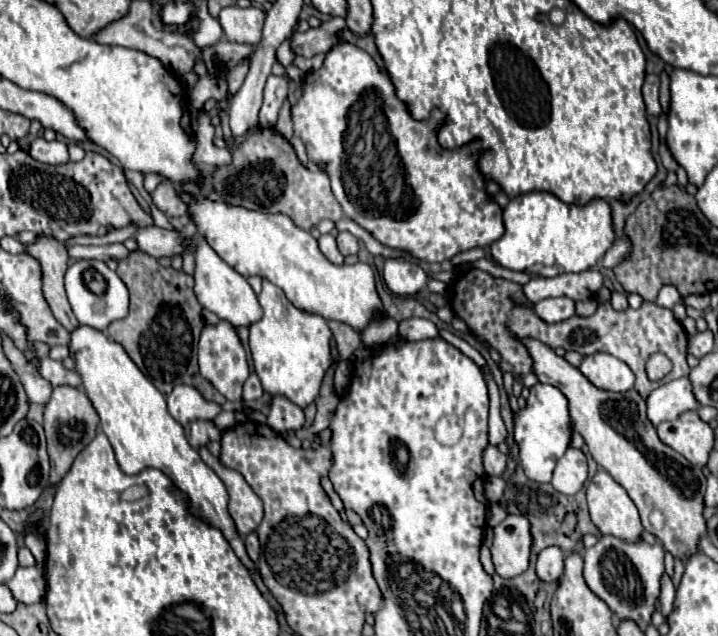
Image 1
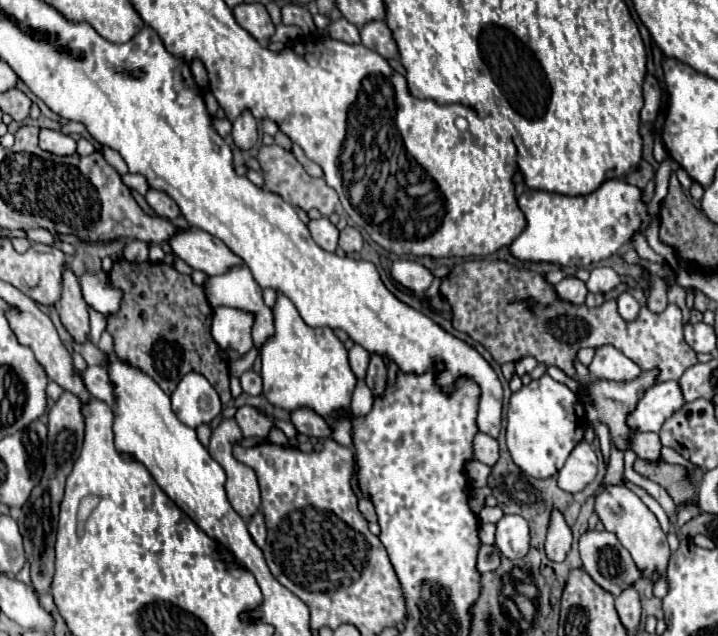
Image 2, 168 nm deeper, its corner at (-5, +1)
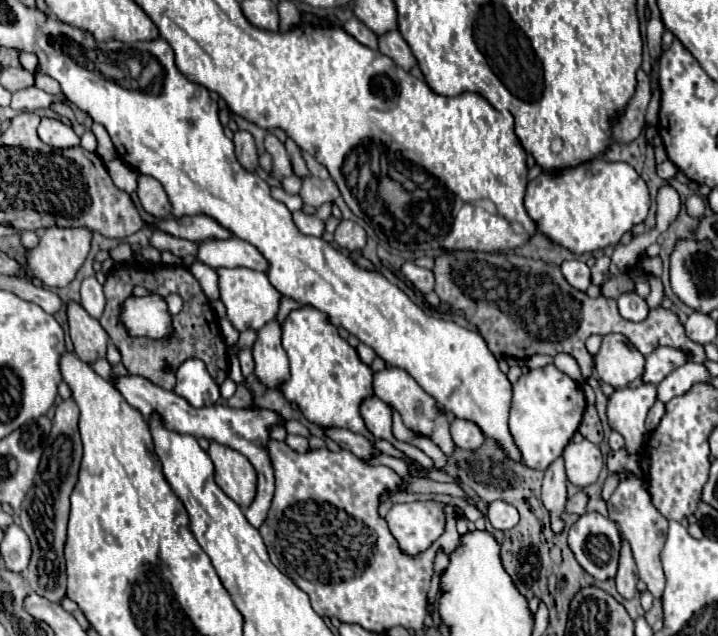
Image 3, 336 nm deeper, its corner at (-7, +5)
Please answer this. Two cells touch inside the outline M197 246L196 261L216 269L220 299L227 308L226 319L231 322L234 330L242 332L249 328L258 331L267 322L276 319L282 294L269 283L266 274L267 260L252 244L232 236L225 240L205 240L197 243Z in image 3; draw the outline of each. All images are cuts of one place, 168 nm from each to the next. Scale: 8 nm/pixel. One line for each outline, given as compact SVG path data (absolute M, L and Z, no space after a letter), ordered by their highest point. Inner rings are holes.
M236 236L225 240L212 239L197 243L196 261L214 269L239 268L266 272L268 263L263 255L249 242Z
M245 267L216 269L216 272L219 276L220 299L227 308L226 319L234 330L242 332L249 328L258 331L267 322L276 319L282 294L269 283L266 272Z

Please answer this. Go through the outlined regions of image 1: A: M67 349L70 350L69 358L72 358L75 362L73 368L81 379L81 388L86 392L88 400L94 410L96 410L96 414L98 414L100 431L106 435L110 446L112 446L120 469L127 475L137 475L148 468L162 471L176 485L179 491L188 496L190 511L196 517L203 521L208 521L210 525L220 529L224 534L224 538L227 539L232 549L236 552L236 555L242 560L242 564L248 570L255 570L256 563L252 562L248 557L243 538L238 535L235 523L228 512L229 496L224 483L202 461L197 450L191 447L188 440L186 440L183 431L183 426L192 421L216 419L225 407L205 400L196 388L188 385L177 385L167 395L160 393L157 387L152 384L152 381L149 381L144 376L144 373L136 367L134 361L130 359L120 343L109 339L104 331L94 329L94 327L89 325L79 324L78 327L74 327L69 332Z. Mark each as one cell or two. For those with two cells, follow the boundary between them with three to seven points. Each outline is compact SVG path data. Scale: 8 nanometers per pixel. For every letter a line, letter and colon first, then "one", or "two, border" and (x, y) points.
A: two, border (166, 395), (164, 398), (167, 412), (182, 426)

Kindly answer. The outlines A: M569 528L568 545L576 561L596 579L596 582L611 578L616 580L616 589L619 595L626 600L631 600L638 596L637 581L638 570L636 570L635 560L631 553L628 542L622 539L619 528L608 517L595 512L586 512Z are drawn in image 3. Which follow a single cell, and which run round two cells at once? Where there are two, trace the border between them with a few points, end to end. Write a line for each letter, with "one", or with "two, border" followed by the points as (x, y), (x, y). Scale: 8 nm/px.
A: two, border (622, 539), (618, 559), (614, 579)

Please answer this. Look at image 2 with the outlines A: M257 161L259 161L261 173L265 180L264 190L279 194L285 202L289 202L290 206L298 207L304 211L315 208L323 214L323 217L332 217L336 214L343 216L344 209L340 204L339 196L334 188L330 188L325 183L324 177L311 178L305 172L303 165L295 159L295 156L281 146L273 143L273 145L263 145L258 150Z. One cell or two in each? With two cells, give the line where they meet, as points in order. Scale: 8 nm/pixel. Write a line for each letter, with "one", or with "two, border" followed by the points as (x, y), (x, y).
A: one

